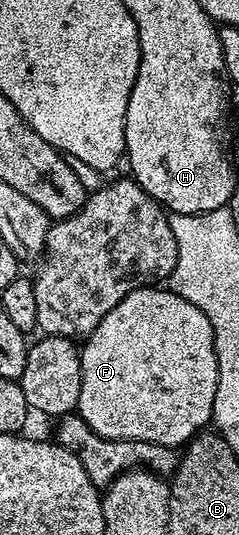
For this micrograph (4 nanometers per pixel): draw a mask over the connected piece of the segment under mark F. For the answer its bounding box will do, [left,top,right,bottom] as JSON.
[76,287,218,447]

